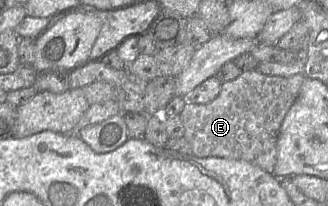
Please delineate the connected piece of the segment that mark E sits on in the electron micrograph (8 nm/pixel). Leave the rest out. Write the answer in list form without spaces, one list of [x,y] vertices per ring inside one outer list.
[[[258,69],[242,72],[237,78],[223,83],[219,95],[207,104],[186,103],[179,114],[184,126],[184,138],[190,143],[191,155],[206,158],[218,157],[243,160],[274,173],[277,160],[277,141],[281,125],[298,98],[305,74],[272,76]]]

